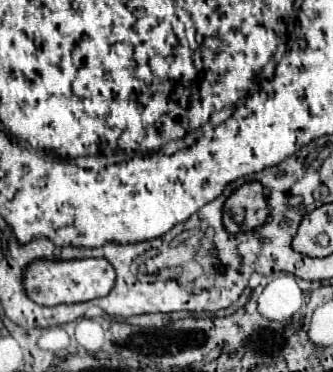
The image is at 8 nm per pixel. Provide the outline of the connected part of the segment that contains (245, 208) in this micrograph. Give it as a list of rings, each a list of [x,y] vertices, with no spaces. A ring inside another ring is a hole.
[[[259,181],[243,183],[223,205],[223,225],[227,233],[245,233],[267,221],[269,209]]]

